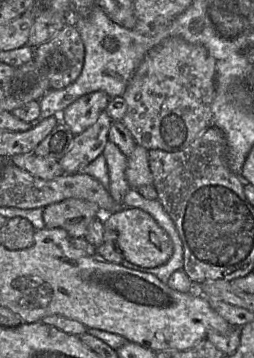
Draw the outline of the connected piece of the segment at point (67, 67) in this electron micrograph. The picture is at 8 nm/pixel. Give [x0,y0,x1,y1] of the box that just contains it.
[33,25,85,90]

